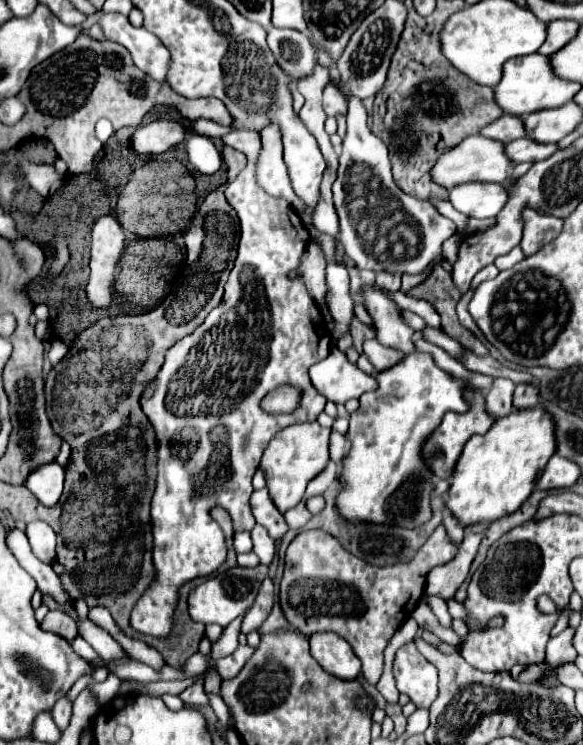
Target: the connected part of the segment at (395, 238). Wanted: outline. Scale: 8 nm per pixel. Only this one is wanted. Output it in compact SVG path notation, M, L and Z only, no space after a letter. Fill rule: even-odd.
M339 90L347 100L347 134L339 156L339 176L333 184L333 200L339 214L341 244L359 268L417 274L441 256L441 244L455 234L455 224L441 216L433 204L403 194L391 176L387 146L367 126L363 100Z

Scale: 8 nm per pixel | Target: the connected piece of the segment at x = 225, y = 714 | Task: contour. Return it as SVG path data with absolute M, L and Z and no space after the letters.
M209 694L209 704L211 704L211 708L213 708L213 712L215 712L217 720L219 720L219 724L223 728L227 728L227 724L229 724L229 710L227 710L223 698L217 696L217 694Z

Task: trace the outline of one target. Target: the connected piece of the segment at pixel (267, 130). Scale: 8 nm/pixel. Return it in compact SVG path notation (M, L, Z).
M277 124L265 126L261 130L261 138L265 142L261 150L261 162L257 164L257 180L265 190L273 196L285 198L295 210L301 210L301 200L291 188L287 166L283 162L283 144L281 144L281 130Z

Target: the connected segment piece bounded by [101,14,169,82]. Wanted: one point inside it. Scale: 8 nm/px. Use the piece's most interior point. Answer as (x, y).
(148, 53)

